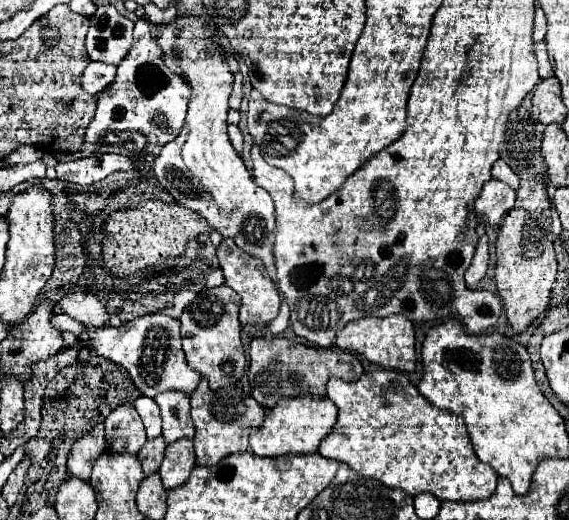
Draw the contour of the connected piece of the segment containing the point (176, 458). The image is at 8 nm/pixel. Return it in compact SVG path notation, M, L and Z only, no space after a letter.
M178 440L166 446L166 456L158 474L162 476L162 484L166 490L172 490L184 484L190 476L190 470L196 466L192 440Z

